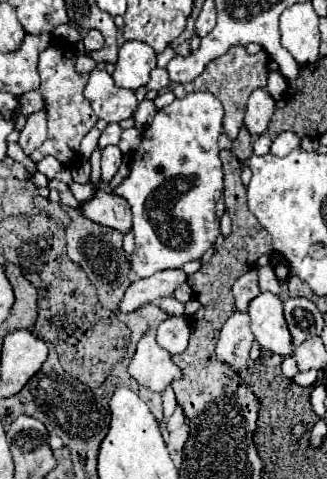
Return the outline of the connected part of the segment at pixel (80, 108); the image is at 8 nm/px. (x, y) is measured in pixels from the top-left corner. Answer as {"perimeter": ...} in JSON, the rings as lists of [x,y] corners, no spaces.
{"perimeter":[[[52,43],[46,51],[40,53],[40,63],[38,63],[38,71],[40,71],[40,79],[42,79],[40,93],[46,101],[46,111],[48,111],[48,139],[30,155],[30,159],[34,163],[38,163],[46,155],[56,155],[56,159],[62,165],[72,167],[76,163],[76,159],[80,157],[78,151],[80,151],[82,137],[98,121],[88,99],[82,95],[88,75],[76,73],[74,63],[76,63],[76,55],[74,55],[72,47],[66,43]]]}

